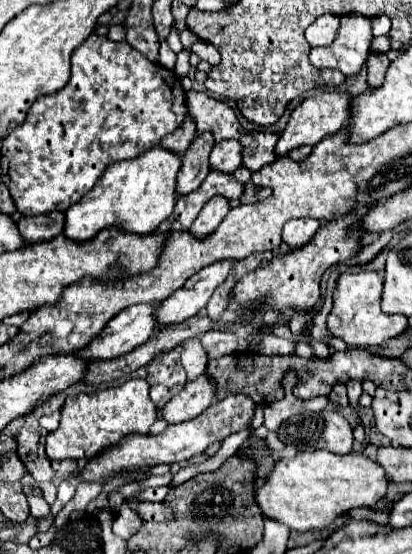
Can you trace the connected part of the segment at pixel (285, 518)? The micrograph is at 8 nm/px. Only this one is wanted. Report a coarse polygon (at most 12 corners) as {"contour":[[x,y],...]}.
{"contour":[[302,451],[256,491],[262,515],[324,529],[384,499],[360,455]]}

